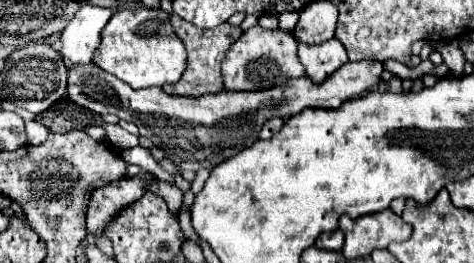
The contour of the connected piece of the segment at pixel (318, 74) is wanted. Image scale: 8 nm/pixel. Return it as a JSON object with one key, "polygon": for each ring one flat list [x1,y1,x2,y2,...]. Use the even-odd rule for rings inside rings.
{"polygon":[[336,37,322,43,322,45,316,45,316,47,308,47,308,45,300,43,298,57,306,69,306,75,316,85,322,83,330,73,334,73,336,69,340,69,348,61,346,49,342,49,342,43]]}

